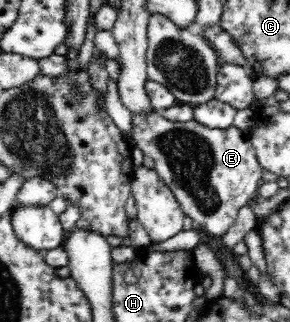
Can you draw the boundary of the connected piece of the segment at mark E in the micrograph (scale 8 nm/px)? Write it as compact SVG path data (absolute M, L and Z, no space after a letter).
M155 110L149 111L149 114L133 114L132 140L135 147L153 159L155 172L172 191L186 216L192 218L196 229L202 228L216 238L222 237L231 228L239 209L247 206L250 198L258 194L263 168L254 153L248 133L241 132L235 126L221 130L208 128L195 120L172 122Z

